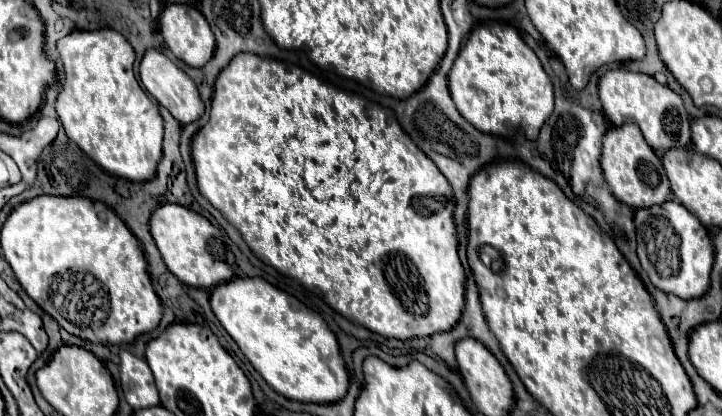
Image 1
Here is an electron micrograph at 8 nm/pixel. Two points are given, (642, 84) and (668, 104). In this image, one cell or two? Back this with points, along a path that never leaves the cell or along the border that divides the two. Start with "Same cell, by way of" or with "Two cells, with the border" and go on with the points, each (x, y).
Same cell, by way of (654, 99)

